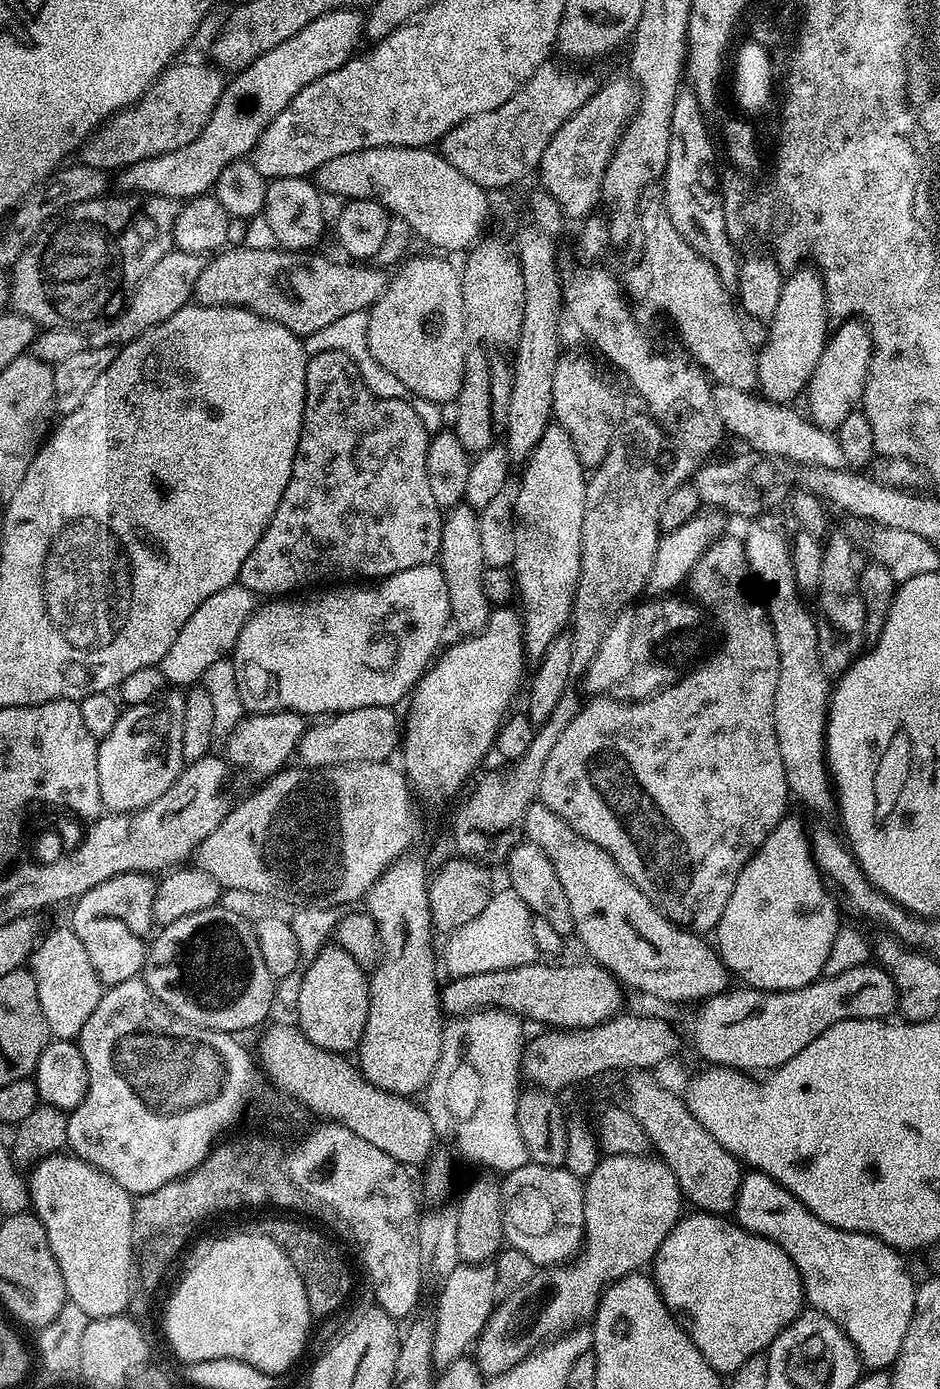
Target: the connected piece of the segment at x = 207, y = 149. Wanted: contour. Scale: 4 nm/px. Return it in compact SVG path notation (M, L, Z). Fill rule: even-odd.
M339 8L314 18L294 38L278 42L274 50L258 57L248 68L235 73L225 83L222 98L214 106L214 114L206 122L202 134L176 150L151 156L119 169L120 184L125 193L145 192L151 196L165 196L177 202L187 202L196 196L211 193L218 182L218 174L235 160L243 160L256 147L258 138L286 110L286 106L310 82L338 70L357 55L364 35L365 17L354 8Z

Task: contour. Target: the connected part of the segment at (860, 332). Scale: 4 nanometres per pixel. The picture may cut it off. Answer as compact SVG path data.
M853 318L843 321L837 328L840 329L829 335L828 344L822 350L822 358L818 358L818 366L814 366L814 374L808 379L806 389L807 415L812 423L829 430L839 428L846 414L857 411L864 399L864 387L872 361L872 333L867 323Z

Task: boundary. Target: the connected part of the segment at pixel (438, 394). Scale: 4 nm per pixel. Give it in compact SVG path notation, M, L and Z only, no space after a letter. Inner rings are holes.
M416 256L405 259L395 269L388 281L388 288L378 302L367 309L368 329L366 338L370 354L399 378L412 396L430 398L430 402L444 406L455 401L464 381L464 307L462 306L462 282L460 272L448 260L436 256Z

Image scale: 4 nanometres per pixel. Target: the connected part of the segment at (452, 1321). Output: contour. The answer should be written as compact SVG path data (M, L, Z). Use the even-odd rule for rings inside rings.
M461 1262L453 1273L443 1277L444 1289L436 1300L436 1316L434 1323L434 1350L432 1351L432 1367L443 1370L450 1367L459 1356L465 1355L475 1345L482 1334L492 1309L498 1303L498 1285L496 1270L491 1263L466 1264Z

